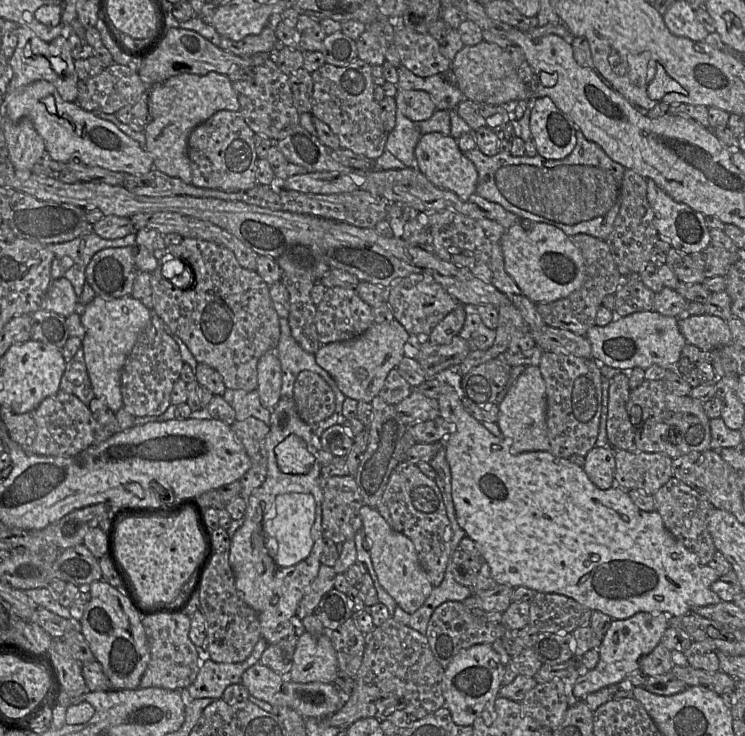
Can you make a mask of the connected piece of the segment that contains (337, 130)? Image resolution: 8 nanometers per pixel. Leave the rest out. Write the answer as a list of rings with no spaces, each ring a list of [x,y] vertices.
[[[356,59],[349,65],[337,67],[324,64],[311,73],[313,106],[311,115],[326,123],[338,137],[340,147],[375,160],[385,151],[388,132],[381,121],[379,103],[374,99],[376,85],[372,66]]]

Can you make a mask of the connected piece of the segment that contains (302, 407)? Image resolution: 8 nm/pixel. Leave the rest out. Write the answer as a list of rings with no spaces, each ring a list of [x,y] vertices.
[[[302,371],[296,378],[293,401],[300,418],[314,431],[321,422],[328,419],[335,411],[335,395],[328,383],[312,371]]]

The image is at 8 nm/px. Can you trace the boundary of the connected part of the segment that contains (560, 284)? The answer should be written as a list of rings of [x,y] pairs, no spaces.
[[[518,222],[505,230],[501,248],[506,272],[533,303],[549,303],[567,297],[583,283],[585,260],[561,229],[538,222]]]

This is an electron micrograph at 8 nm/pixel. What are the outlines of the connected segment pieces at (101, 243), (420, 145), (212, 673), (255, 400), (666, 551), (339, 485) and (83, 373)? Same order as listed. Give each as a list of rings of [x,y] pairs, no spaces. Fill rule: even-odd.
[[[87,232],[68,242],[46,245],[54,253],[51,265],[52,281],[61,278],[70,281],[80,305],[80,297],[86,282],[86,267],[94,254],[106,248],[134,247],[135,240],[136,232],[114,240],[103,239],[94,232]],[[63,257],[72,259],[71,268],[62,268],[61,259]]]
[[[436,132],[421,135],[415,146],[414,156],[414,167],[436,187],[452,191],[462,200],[467,200],[475,193],[477,170],[458,148],[457,140],[452,136]]]
[[[261,637],[250,656],[239,663],[217,663],[202,655],[200,669],[195,681],[186,689],[186,699],[223,697],[224,690],[231,684],[241,682],[243,673],[260,663],[260,658],[269,643]]]
[[[226,389],[222,397],[234,409],[236,421],[254,417],[270,427],[271,410],[262,406],[257,389],[249,392]]]
[[[444,384],[442,394],[438,398],[440,416],[450,423],[450,435],[445,443],[446,460],[449,463],[452,480],[452,498],[456,518],[465,531],[466,536],[473,539],[480,547],[483,561],[491,570],[498,584],[509,585],[513,588],[527,587],[537,592],[556,593],[570,597],[591,609],[610,616],[613,620],[626,619],[639,612],[664,613],[667,616],[683,616],[697,607],[717,604],[720,597],[711,590],[711,584],[720,575],[708,564],[702,564],[699,557],[686,549],[677,541],[662,524],[659,514],[645,512],[639,509],[627,495],[627,491],[618,487],[601,490],[595,486],[585,474],[583,468],[573,464],[568,459],[560,458],[549,451],[532,451],[512,454],[509,441],[504,437],[494,436],[480,422],[471,417],[465,410],[461,399],[449,384]]]
[[[321,475],[320,488],[323,492],[322,528],[323,536],[336,544],[354,539],[362,528],[360,508],[364,505],[355,476]]]
[[[82,347],[66,364],[60,390],[76,396],[87,406],[94,399],[95,394],[88,375]]]

